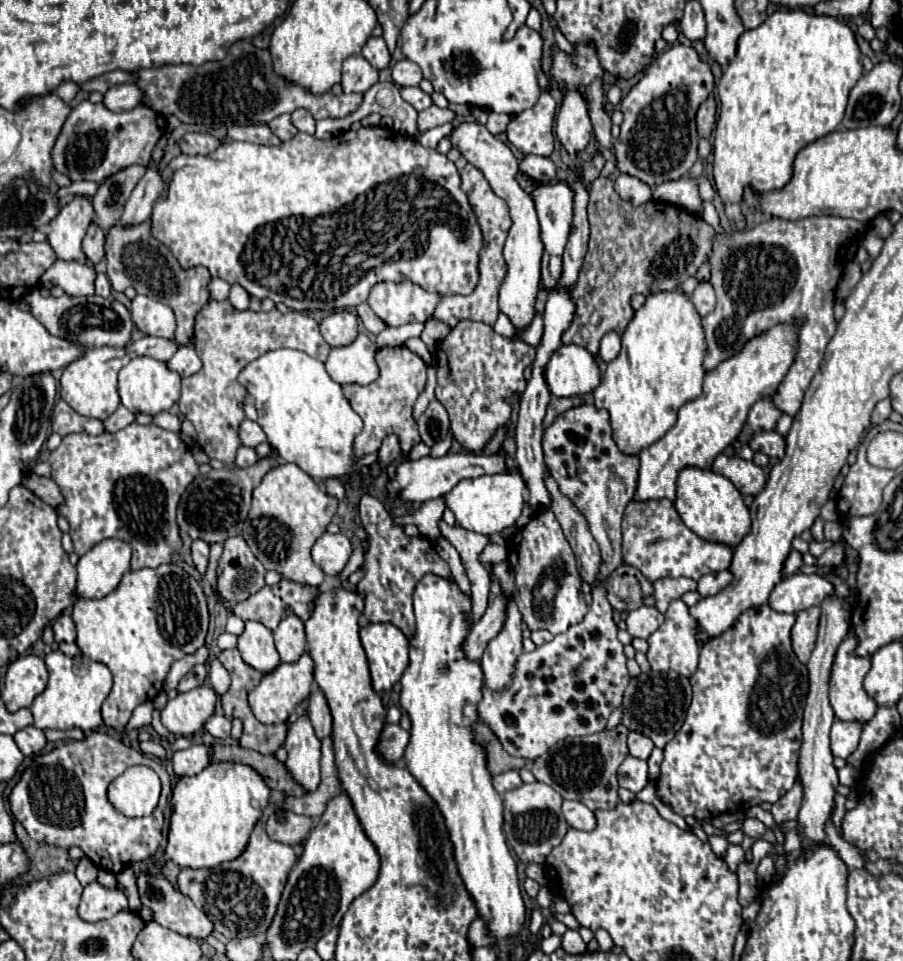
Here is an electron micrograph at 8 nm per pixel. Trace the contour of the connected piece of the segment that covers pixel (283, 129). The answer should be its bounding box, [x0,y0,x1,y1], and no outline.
[267,114,299,140]

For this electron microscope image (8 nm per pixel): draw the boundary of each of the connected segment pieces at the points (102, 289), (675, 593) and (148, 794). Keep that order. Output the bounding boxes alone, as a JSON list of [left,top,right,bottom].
[[95,272,111,298],[653,578,697,614],[109,766,161,816]]

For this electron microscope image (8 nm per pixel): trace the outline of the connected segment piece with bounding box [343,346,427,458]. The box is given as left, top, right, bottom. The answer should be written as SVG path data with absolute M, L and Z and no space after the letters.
M407 346L377 350L377 362L379 362L379 378L375 382L371 382L369 386L359 386L359 384L343 386L345 398L349 400L351 408L363 418L363 424L365 424L361 434L355 438L355 446L353 446L353 452L357 458L369 452L377 452L381 446L381 440L391 432L399 434L401 448L405 452L411 450L421 440L417 432L417 424L411 416L411 408L427 382L425 362Z

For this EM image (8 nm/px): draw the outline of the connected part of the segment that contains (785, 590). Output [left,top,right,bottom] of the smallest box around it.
[769,574,833,612]

